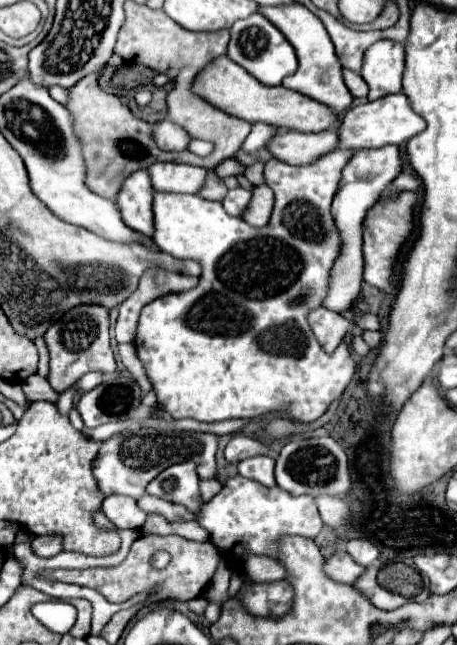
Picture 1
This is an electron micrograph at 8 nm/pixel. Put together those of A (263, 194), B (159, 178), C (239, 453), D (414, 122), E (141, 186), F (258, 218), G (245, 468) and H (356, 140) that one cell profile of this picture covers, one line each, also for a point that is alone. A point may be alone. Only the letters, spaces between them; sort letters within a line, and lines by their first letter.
A F
B
C
D H
E
G

